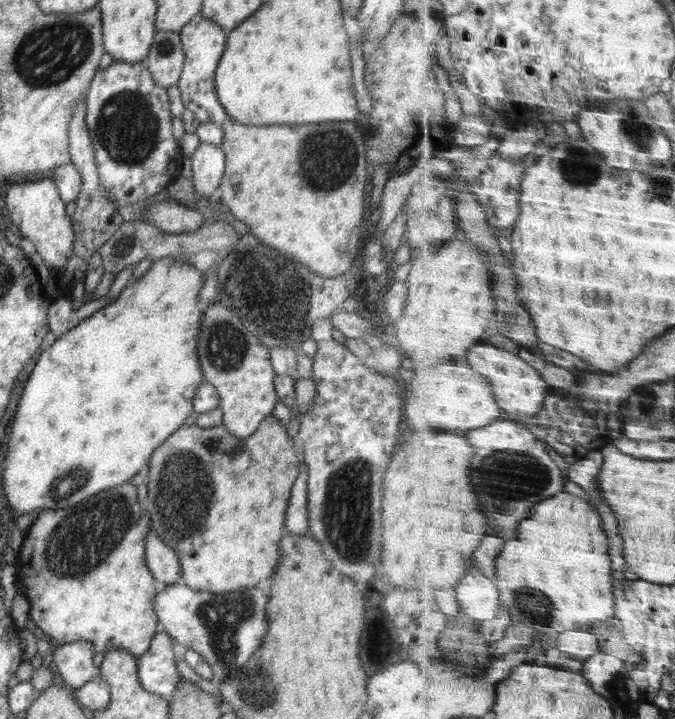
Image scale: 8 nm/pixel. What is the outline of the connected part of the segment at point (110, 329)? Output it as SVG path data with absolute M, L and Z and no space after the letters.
M170 257L156 259L145 275L132 281L129 286L121 291L114 303L110 303L102 309L94 312L87 319L82 320L78 326L68 330L61 338L58 338L52 346L40 352L38 362L32 370L20 402L18 402L12 427L10 428L10 440L8 454L4 460L2 470L2 492L6 496L10 506L20 514L30 514L38 508L66 508L78 504L81 500L94 496L99 492L120 486L144 468L150 454L158 444L162 444L178 427L184 425L186 418L193 410L192 398L196 388L204 384L202 365L198 362L196 354L196 338L200 336L203 311L196 307L196 298L203 287L205 276L185 260L173 261Z

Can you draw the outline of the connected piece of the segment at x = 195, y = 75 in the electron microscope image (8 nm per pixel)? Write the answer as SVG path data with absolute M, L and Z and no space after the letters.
M198 13L188 24L179 30L183 46L183 69L177 86L181 92L183 105L194 113L200 123L224 124L230 117L218 100L215 87L215 70L224 52L227 34L214 20L204 18Z

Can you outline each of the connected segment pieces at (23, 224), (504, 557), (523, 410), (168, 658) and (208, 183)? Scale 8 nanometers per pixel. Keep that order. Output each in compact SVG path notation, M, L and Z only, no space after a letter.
M52 178L37 179L34 182L15 181L1 189L5 197L4 213L9 224L24 238L34 243L43 262L50 268L62 268L68 256L72 254L74 231L71 216L66 213L66 205L62 200L56 183Z
M561 492L541 502L530 520L518 526L519 537L507 541L497 560L495 583L501 592L501 602L508 607L514 623L530 625L535 632L558 638L568 630L580 630L592 623L608 621L617 615L616 580L612 577L610 542L602 528L602 516L587 498Z
M487 341L480 342L476 348L470 350L469 354L470 364L474 364L474 368L478 368L478 372L482 374L486 372L486 376L494 385L494 394L498 396L498 404L502 404L502 408L506 408L512 414L512 419L522 418L522 416L530 417L530 414L542 412L552 389L539 370L519 355L502 350Z
M166 631L156 632L148 650L136 658L138 680L144 690L171 698L179 682L184 681L176 669L176 654L180 651Z
M200 142L191 161L193 190L204 196L217 195L225 164L225 152L218 145Z

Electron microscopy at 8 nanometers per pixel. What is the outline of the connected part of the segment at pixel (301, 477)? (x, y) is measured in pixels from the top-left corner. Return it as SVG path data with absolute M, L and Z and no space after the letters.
M304 462L298 469L298 476L291 488L291 495L289 498L286 510L286 526L288 533L295 535L308 535L309 526L307 519L307 478L308 468Z

